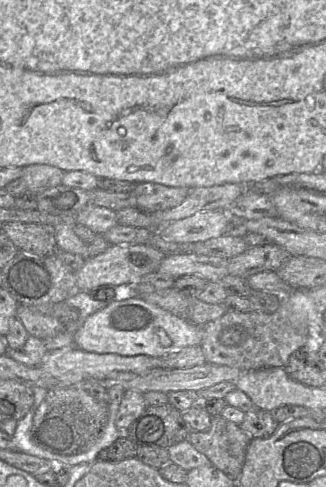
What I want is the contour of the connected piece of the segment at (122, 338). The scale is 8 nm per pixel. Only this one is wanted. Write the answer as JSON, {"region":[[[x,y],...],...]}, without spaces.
{"region":[[[127,289],[117,300],[90,315],[74,334],[75,346],[81,350],[121,356],[161,357],[186,347],[200,346],[201,342],[201,326],[146,302],[134,289]]]}

